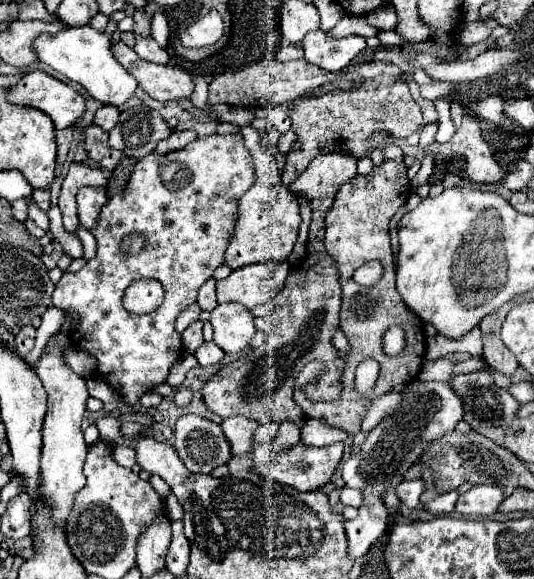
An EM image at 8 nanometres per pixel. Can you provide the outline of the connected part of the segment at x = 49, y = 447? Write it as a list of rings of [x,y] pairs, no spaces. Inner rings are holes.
[[[52,349],[50,353],[42,355],[40,361],[34,365],[34,373],[42,381],[46,393],[48,393],[48,413],[44,419],[44,449],[42,449],[42,495],[44,503],[52,507],[52,519],[66,525],[66,517],[70,515],[74,495],[86,485],[86,477],[82,473],[88,445],[84,443],[84,435],[80,429],[84,411],[86,411],[86,399],[88,389],[86,381],[76,375],[68,363],[64,361],[62,349]]]

